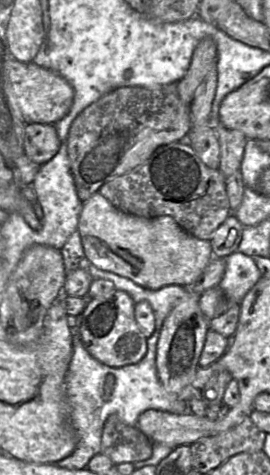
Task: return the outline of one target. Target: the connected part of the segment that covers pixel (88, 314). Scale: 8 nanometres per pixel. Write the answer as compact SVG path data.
M122 290L88 300L80 318L80 338L92 357L110 367L138 363L146 354L147 338L143 336L134 314L135 302Z

